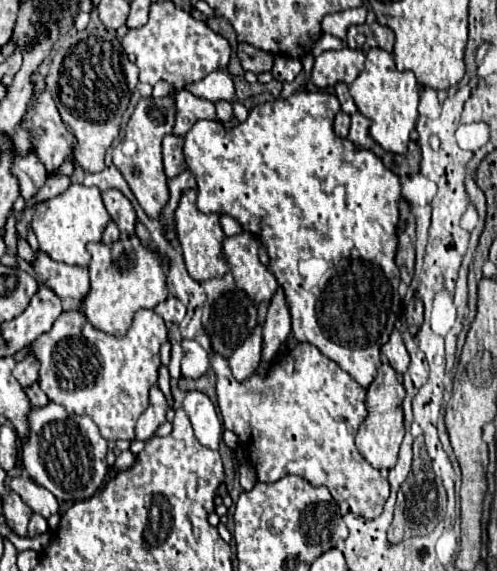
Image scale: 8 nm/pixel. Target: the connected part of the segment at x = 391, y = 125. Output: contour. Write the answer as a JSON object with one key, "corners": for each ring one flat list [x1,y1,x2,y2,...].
{"corners":[[372,48,366,54,366,68,360,72,360,76,350,84,350,94,354,96,354,102,358,110,372,120,370,136,374,142,378,142,384,152,392,154,404,154,410,132,416,126,418,118,418,98,420,88,412,72,400,72,394,64,394,56,382,48]]}

